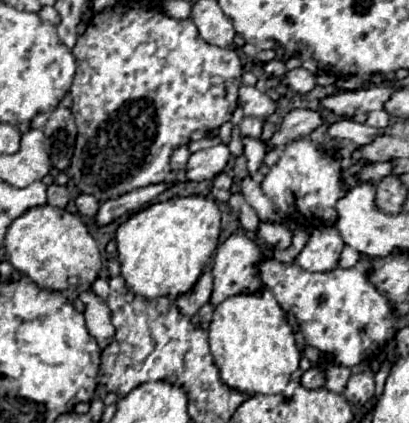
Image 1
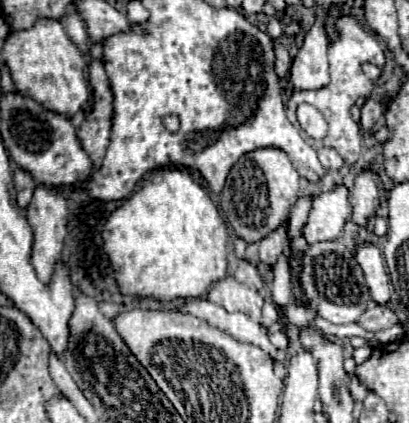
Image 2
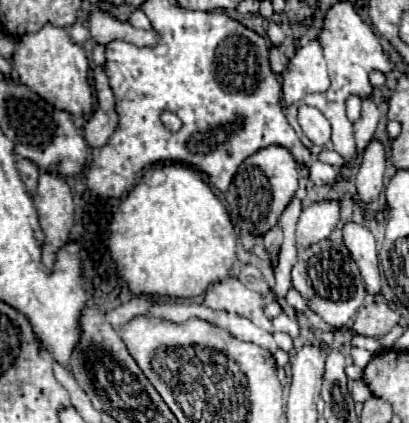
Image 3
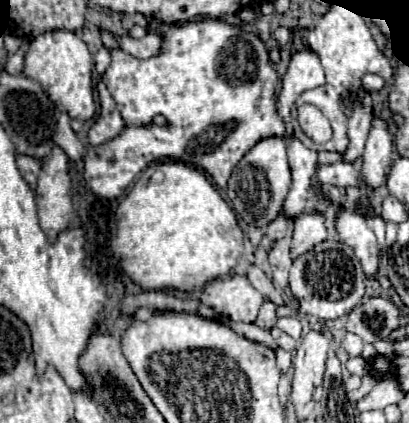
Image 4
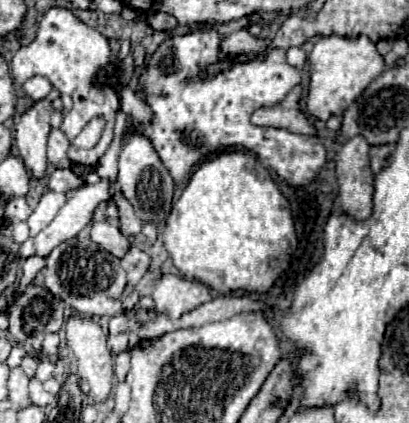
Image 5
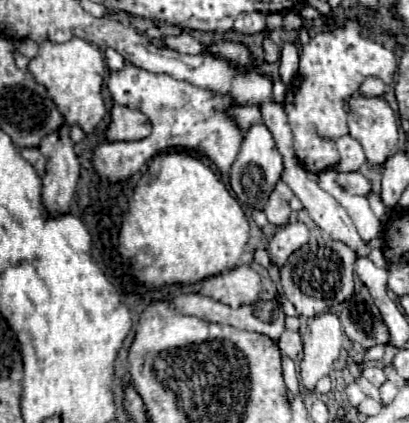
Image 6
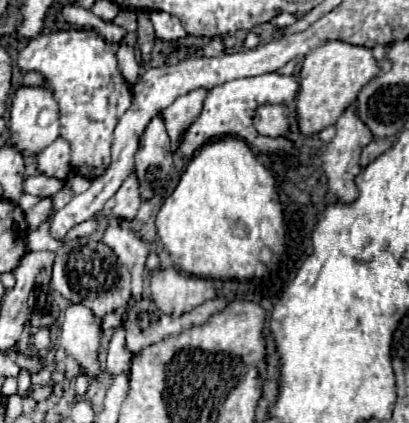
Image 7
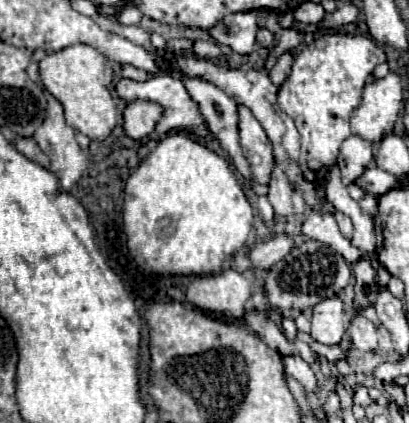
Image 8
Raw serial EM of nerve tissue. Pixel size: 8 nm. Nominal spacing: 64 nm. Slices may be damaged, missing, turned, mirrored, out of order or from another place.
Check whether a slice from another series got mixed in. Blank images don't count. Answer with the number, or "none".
1

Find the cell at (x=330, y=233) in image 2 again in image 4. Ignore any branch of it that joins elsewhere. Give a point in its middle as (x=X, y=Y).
(x=310, y=229)

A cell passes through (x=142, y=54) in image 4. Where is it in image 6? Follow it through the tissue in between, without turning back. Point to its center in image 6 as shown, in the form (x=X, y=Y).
(x=183, y=43)

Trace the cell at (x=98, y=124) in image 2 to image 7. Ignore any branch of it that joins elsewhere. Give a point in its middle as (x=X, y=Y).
(x=271, y=119)

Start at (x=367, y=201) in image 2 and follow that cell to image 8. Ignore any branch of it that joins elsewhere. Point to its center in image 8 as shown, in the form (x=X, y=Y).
(x=375, y=118)

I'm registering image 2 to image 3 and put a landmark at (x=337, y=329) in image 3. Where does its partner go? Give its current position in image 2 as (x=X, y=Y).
(x=338, y=329)

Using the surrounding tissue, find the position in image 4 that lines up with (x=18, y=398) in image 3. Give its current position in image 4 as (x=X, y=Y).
(x=21, y=399)

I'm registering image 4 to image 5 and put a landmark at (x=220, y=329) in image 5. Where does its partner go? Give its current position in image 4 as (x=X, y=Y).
(x=185, y=328)

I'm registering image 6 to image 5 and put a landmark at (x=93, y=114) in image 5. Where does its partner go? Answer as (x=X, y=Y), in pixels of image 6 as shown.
(x=314, y=112)

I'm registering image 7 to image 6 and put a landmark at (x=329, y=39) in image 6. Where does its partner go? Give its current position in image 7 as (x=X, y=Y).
(x=84, y=34)

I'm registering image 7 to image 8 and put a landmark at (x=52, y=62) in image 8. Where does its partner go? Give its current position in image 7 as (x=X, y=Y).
(x=358, y=59)

